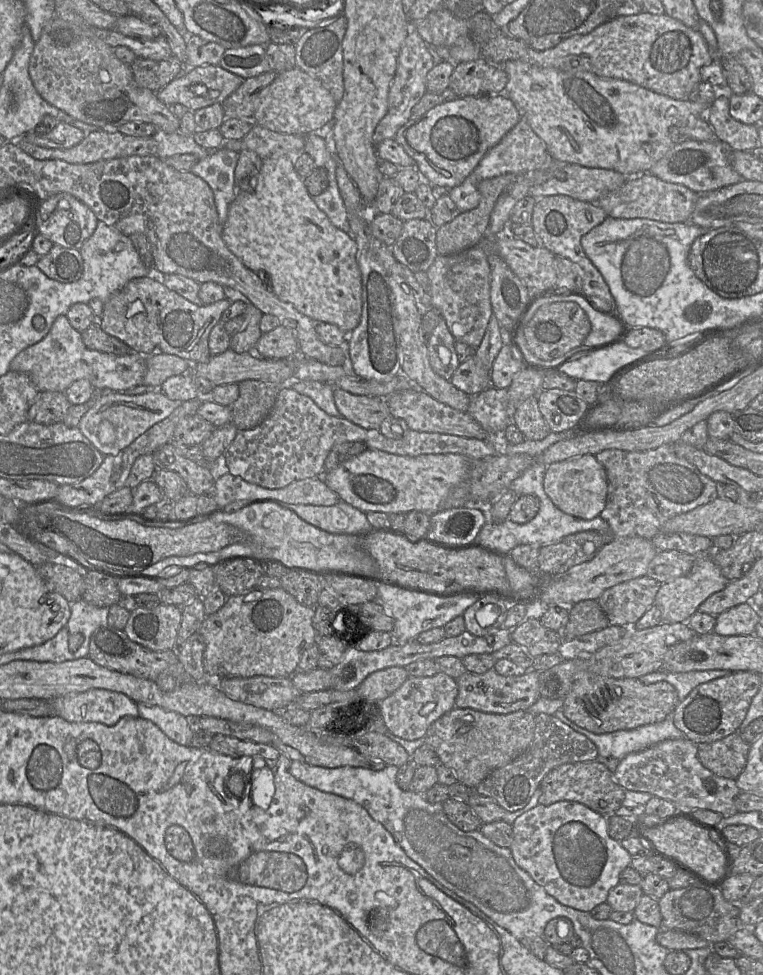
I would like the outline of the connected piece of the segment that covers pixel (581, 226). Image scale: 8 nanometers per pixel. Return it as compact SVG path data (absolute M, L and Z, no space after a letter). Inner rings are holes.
M552 195L536 200L532 214L532 227L543 247L555 256L568 258L579 265L583 278L581 290L588 295L601 298L612 310L616 311L616 301L609 285L601 272L588 258L581 245L582 237L602 224L607 217L606 212L597 203L580 201L566 195Z

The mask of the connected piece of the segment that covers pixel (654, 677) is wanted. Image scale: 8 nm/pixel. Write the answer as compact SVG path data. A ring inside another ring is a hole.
M659 670L641 676L639 679L644 684L652 684L659 681L670 683L677 691L678 700L684 700L687 695L698 685L708 681L732 674L731 670L702 670L681 673L672 673Z

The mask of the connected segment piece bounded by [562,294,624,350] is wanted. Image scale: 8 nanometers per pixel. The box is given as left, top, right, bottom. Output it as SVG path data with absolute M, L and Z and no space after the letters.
M562 294L562 296L565 297L565 301L579 304L590 320L591 331L586 337L584 345L591 346L590 348L593 349L603 350L606 347L620 343L624 330L622 321L598 312L579 296L567 294Z

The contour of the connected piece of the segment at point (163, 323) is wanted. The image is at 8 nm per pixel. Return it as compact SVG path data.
M154 273L130 280L121 290L105 302L102 315L97 319L101 329L107 334L124 342L132 352L149 356L156 352L176 355L190 364L203 363L210 359L208 338L211 330L221 320L222 313L232 302L226 298L209 305L196 305L168 289Z

